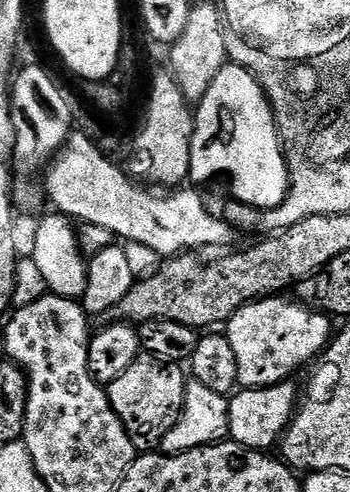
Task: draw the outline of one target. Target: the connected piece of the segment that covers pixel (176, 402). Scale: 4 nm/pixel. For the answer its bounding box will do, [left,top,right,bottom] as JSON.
[108,354,188,453]

